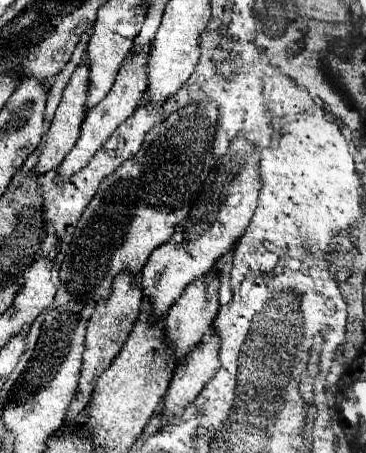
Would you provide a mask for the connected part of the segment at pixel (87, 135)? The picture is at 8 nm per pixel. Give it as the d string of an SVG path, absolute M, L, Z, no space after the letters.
M148 44L140 54L136 54L136 58L126 58L126 60L124 60L120 72L118 72L118 76L116 76L116 82L114 82L112 90L108 92L108 96L88 112L88 116L86 116L86 120L84 120L84 124L82 124L82 132L80 132L78 142L76 142L74 148L68 152L68 156L64 158L64 162L60 164L60 176L68 178L68 176L72 176L76 170L84 168L84 166L90 162L90 158L96 154L96 150L110 138L110 134L112 134L124 120L128 120L130 114L136 110L136 106L142 102L142 98L144 98L144 86L148 86L148 82L146 82L148 76L144 74L144 66L148 64L148 52L150 52L150 50L152 50L152 44Z

